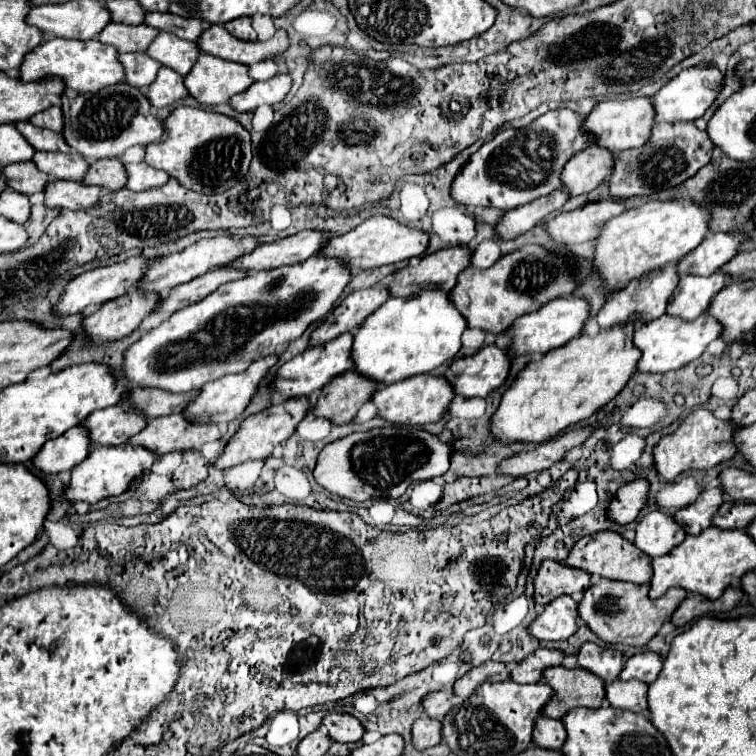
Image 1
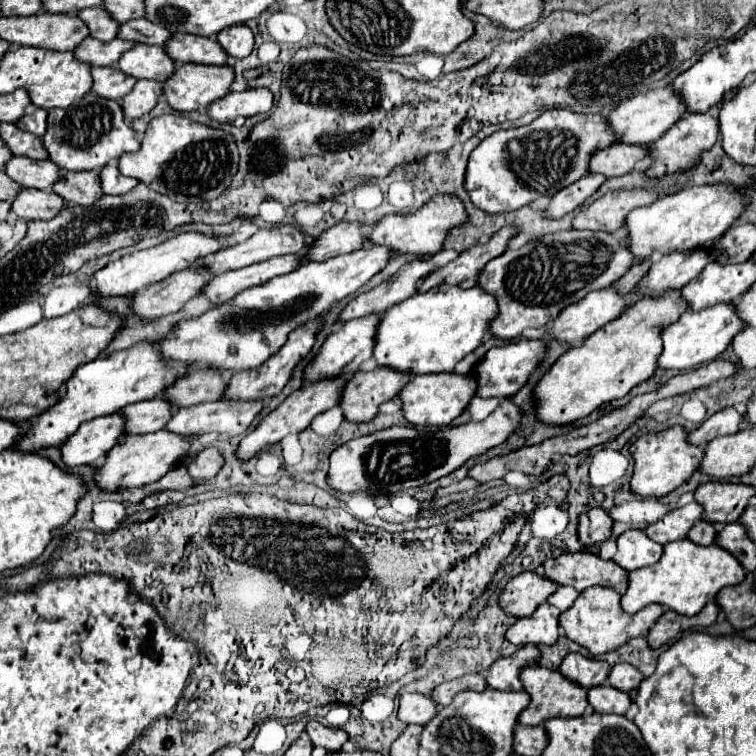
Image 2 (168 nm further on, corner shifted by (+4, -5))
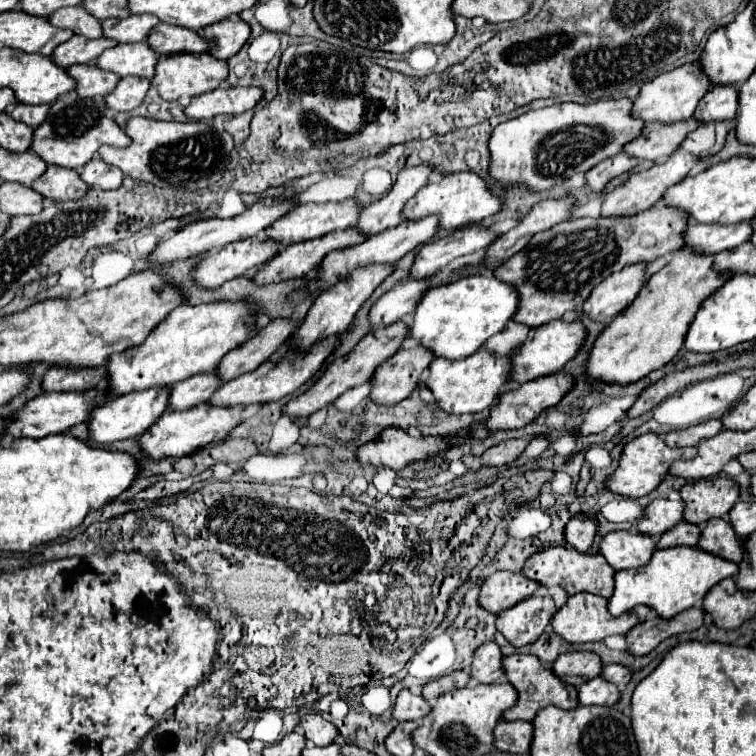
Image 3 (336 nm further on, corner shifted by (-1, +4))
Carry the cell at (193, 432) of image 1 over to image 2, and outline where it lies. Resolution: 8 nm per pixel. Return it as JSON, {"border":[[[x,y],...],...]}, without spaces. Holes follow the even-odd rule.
{"border":[[[217,400],[203,402],[191,408],[179,408],[167,430],[177,434],[209,434],[209,432],[231,432],[231,436],[243,434],[253,418],[263,410],[265,402],[251,400]]]}

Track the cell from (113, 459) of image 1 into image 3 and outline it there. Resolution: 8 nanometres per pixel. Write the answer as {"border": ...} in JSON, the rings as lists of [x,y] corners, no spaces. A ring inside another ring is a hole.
{"border":[[[208,403],[196,405],[188,411],[166,411],[148,431],[140,433],[138,445],[142,449],[142,453],[152,459],[152,461],[160,461],[160,459],[180,459],[186,455],[196,453],[200,447],[220,441],[224,437],[228,437],[230,429],[236,427],[240,423],[240,413],[244,407],[232,407],[232,409],[224,409],[224,407],[212,407]]]}

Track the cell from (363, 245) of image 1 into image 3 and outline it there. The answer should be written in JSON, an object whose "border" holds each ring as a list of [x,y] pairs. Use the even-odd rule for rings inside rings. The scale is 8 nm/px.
{"border":[[[450,173],[432,179],[426,187],[422,187],[402,209],[402,217],[406,221],[418,221],[430,215],[438,217],[438,229],[454,231],[458,227],[466,227],[470,223],[478,223],[486,217],[492,217],[500,211],[500,199],[488,191],[488,185],[476,177],[474,173]]]}

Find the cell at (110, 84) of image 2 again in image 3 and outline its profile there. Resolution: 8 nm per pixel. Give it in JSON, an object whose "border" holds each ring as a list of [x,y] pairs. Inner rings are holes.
{"border":[[[82,63],[68,67],[68,73],[78,81],[78,95],[80,97],[96,97],[96,95],[108,95],[116,89],[120,77],[116,73],[98,69],[94,63]]]}

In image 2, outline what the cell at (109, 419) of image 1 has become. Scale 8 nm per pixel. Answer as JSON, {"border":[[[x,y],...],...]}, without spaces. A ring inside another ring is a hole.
{"border":[[[159,396],[125,406],[121,414],[127,418],[129,434],[147,434],[167,426],[169,418],[173,418],[173,404],[165,400],[165,396]]]}

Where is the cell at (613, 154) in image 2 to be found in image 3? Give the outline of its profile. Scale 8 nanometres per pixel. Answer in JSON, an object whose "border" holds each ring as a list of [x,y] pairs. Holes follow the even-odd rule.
{"border":[[[696,119],[678,121],[672,125],[660,125],[660,123],[646,125],[634,141],[624,145],[624,153],[638,159],[664,161],[686,139],[686,135],[694,131],[698,125],[702,123],[698,123]]]}

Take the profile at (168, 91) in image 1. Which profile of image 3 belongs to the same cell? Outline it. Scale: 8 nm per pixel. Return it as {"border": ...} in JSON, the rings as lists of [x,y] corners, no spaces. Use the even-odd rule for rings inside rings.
{"border":[[[124,77],[114,93],[106,95],[106,103],[114,111],[134,111],[142,105],[146,93],[150,89],[150,81],[144,77]]]}

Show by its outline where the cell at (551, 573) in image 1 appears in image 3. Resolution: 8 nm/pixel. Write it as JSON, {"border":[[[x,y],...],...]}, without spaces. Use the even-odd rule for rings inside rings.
{"border":[[[496,571],[494,575],[486,577],[482,591],[480,591],[480,605],[492,613],[502,613],[514,607],[518,601],[530,597],[540,585],[530,581],[524,573],[510,573],[510,571]]]}

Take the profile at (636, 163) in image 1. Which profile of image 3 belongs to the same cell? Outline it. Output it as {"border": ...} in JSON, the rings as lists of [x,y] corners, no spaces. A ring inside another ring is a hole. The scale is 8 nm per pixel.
{"border":[[[718,85],[710,89],[694,111],[694,119],[702,123],[718,123],[736,117],[736,93],[732,85]]]}

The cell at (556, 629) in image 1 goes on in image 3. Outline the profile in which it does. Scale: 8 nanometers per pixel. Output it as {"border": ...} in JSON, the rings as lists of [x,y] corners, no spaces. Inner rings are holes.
{"border":[[[532,595],[512,609],[502,611],[498,615],[496,627],[514,647],[524,647],[534,643],[544,633],[554,613],[556,605],[550,597]]]}

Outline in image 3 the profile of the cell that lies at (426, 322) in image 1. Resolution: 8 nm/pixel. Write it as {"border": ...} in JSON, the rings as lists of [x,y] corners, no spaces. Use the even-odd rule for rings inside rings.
{"border":[[[470,275],[450,285],[436,285],[426,289],[418,301],[412,323],[408,325],[408,337],[416,339],[418,345],[444,359],[464,359],[478,351],[478,347],[502,331],[512,319],[518,307],[518,293],[512,285],[498,281],[492,275]]]}

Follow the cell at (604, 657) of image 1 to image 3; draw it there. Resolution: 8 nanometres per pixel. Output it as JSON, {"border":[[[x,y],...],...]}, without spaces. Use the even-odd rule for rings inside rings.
{"border":[[[576,651],[576,653],[564,653],[552,663],[552,671],[566,681],[568,685],[580,687],[584,681],[594,679],[602,673],[602,659],[592,651]]]}

